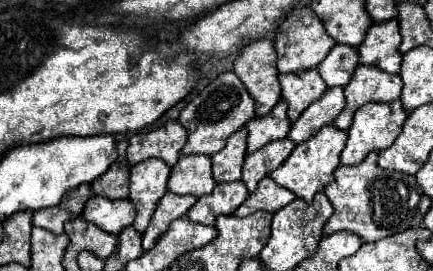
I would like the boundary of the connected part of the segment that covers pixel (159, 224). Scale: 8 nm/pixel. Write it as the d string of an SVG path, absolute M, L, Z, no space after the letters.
M166 192L164 198L158 202L158 208L152 216L152 222L148 226L148 230L142 234L142 246L144 250L152 250L156 240L168 230L170 222L176 218L182 218L188 214L188 210L196 204L196 196L180 196L180 194L172 194Z

